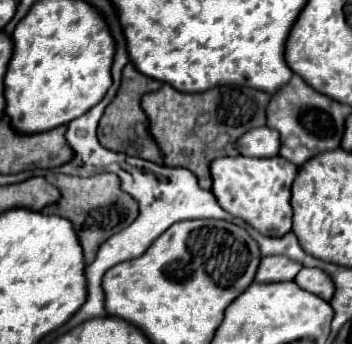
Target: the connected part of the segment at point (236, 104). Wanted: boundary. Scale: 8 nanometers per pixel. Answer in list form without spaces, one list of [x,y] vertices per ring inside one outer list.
[[[164,84],[160,90],[142,98],[142,108],[150,120],[166,166],[182,166],[196,174],[204,190],[212,188],[210,162],[216,156],[236,156],[236,142],[248,128],[266,126],[266,106],[270,94],[246,86],[218,86],[200,94],[184,94]]]

